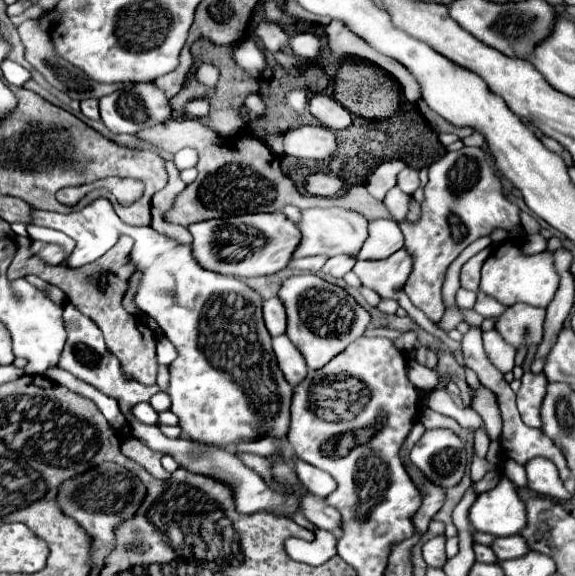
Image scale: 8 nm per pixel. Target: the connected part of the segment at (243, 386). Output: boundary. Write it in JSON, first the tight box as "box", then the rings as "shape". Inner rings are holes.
{"box":[33,198,293,450],"shape":[[[95,198],[79,212],[57,214],[57,212],[33,212],[33,224],[47,226],[59,232],[65,232],[75,240],[75,250],[71,252],[67,264],[73,268],[93,262],[111,249],[123,234],[135,240],[131,250],[131,260],[137,270],[143,272],[141,284],[135,294],[135,304],[141,312],[157,320],[163,334],[173,342],[179,356],[169,366],[171,378],[167,394],[173,400],[171,410],[179,416],[183,436],[217,446],[231,446],[233,440],[259,440],[265,436],[275,436],[281,440],[281,450],[285,448],[285,436],[289,432],[289,404],[293,398],[293,388],[287,384],[283,372],[277,366],[275,352],[271,348],[271,336],[263,322],[261,296],[251,290],[247,284],[239,282],[233,276],[215,274],[197,264],[191,256],[191,246],[179,246],[175,240],[155,232],[151,226],[129,226],[121,222],[107,198]]]}

